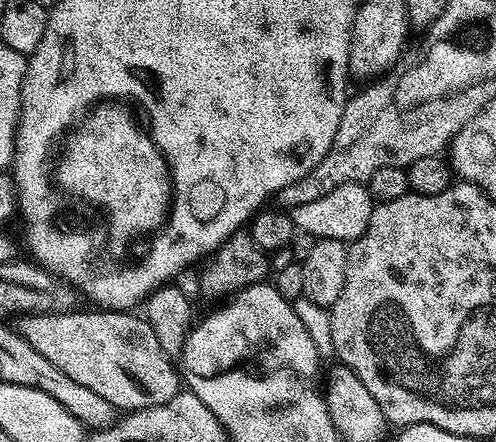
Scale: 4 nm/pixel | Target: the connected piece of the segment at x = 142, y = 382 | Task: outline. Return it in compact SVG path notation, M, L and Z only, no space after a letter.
M53 310L25 315L18 331L34 350L38 350L38 354L42 354L42 358L46 358L46 362L58 366L58 370L74 378L74 382L94 390L94 394L102 394L102 398L117 410L158 406L170 402L170 398L181 392L181 373L173 357L162 350L143 315L128 310L76 311Z

